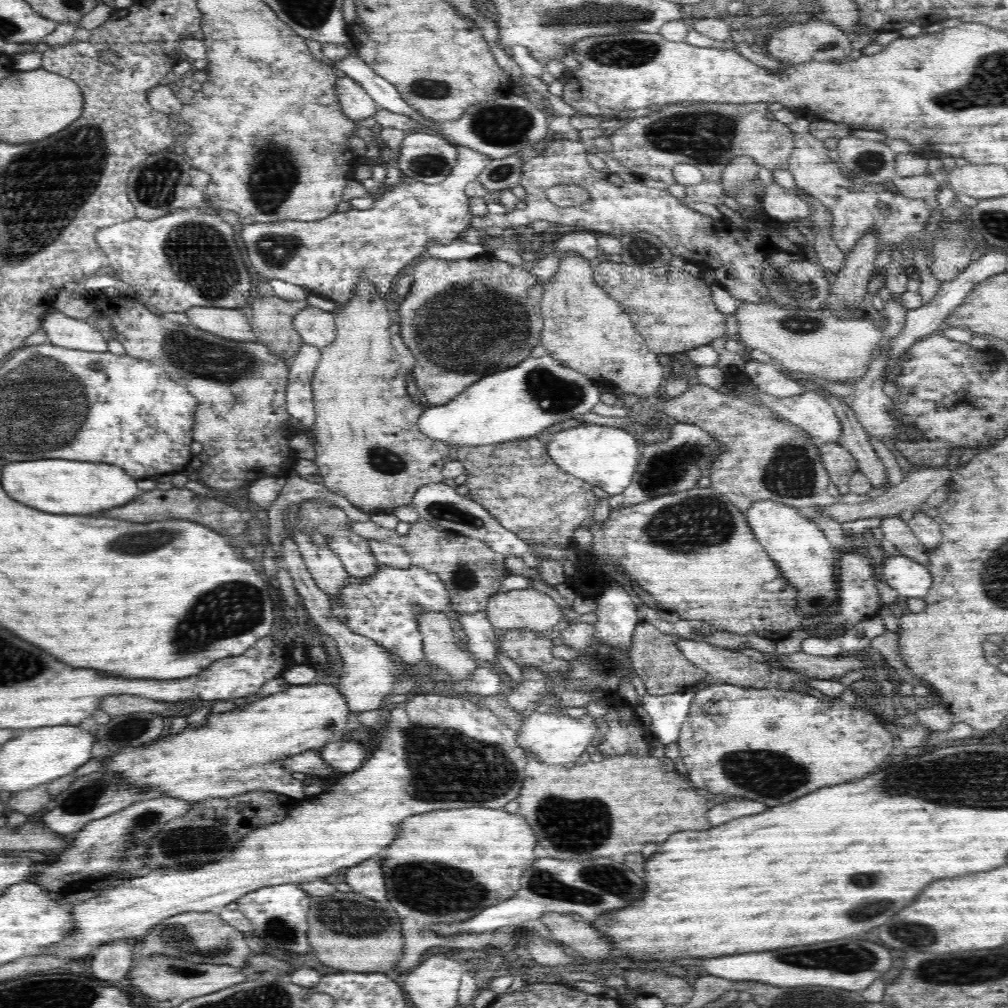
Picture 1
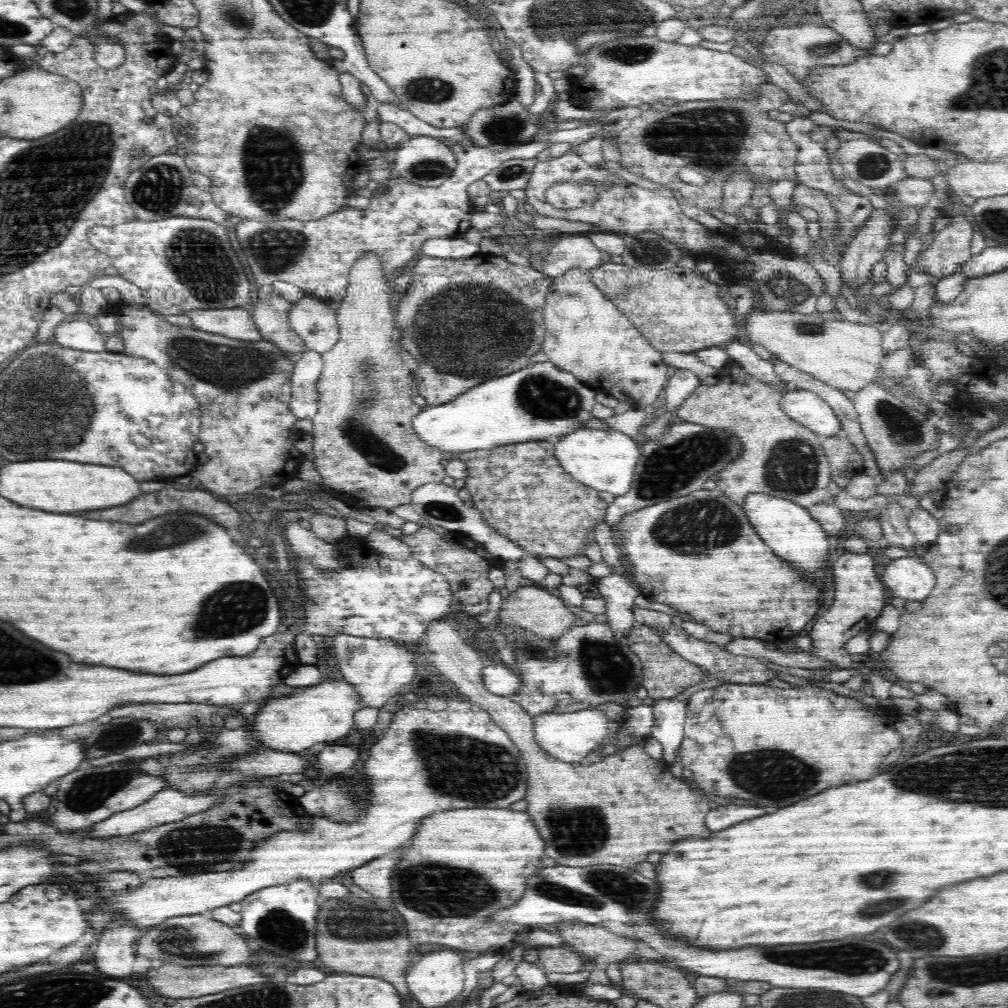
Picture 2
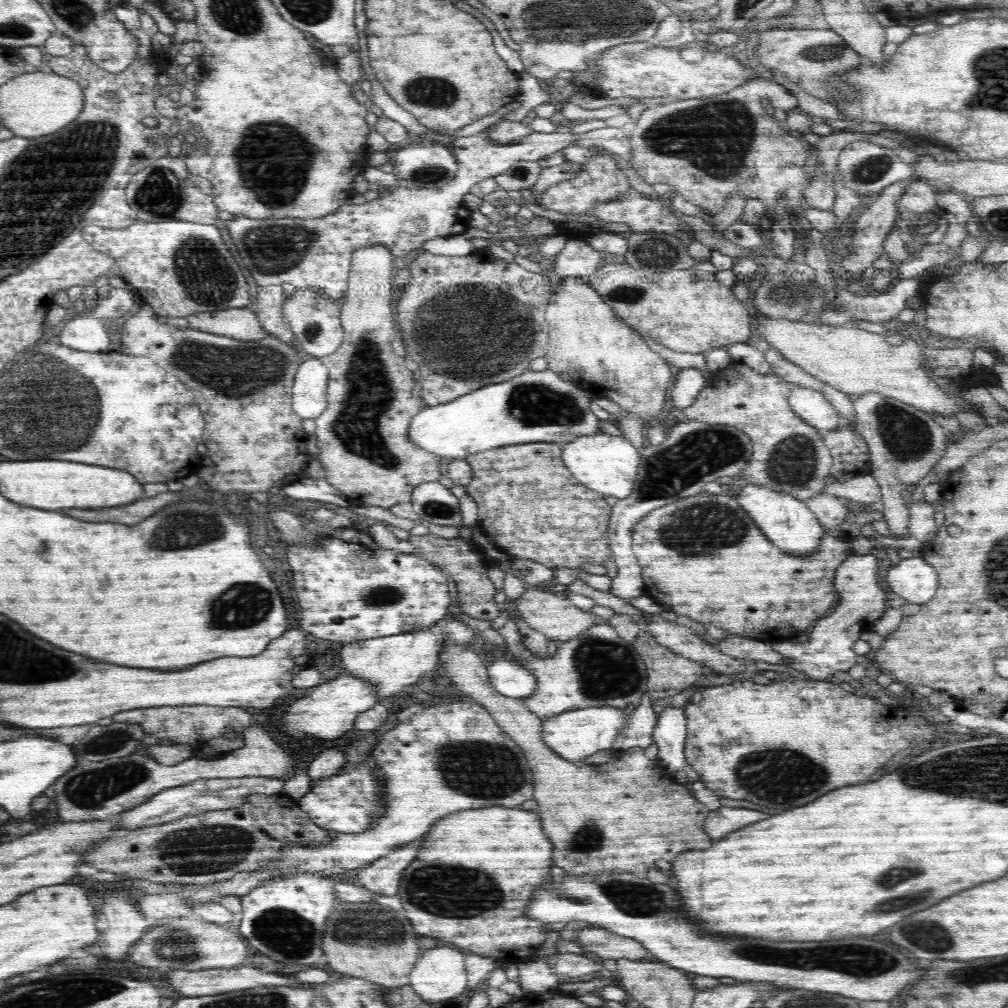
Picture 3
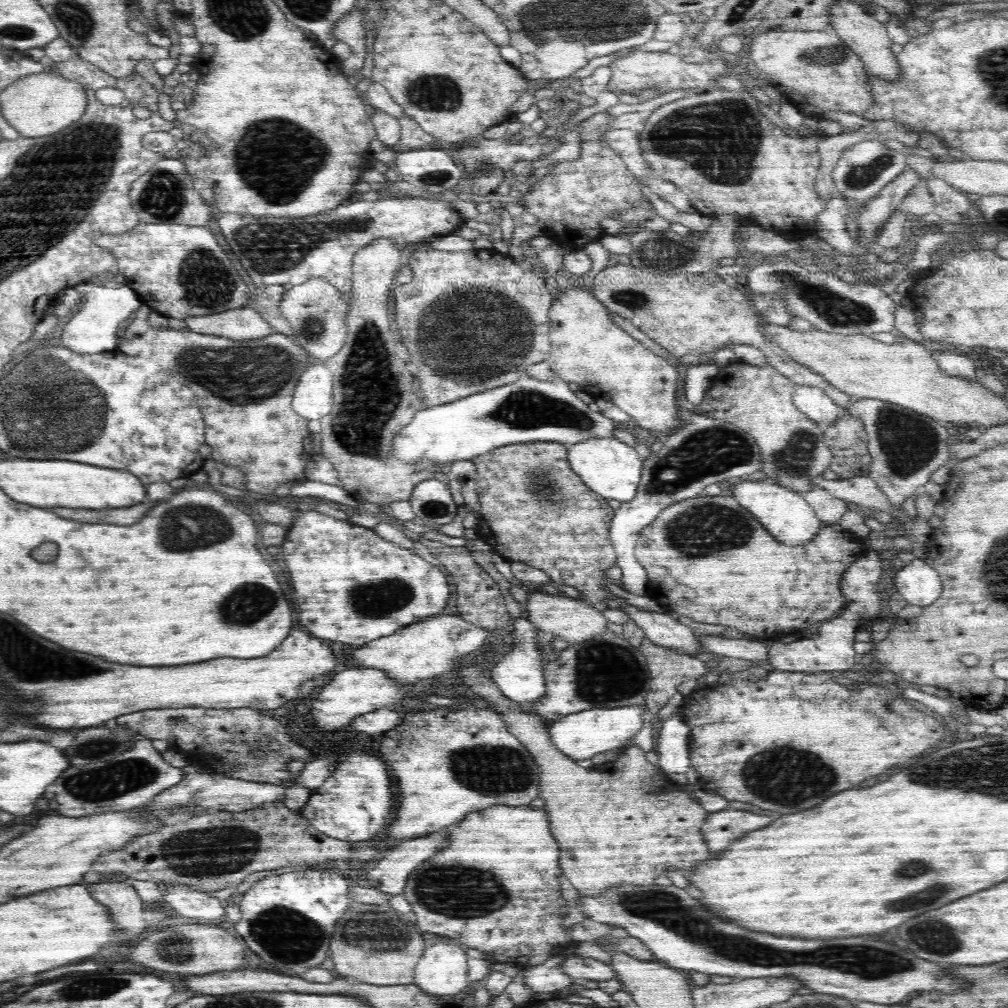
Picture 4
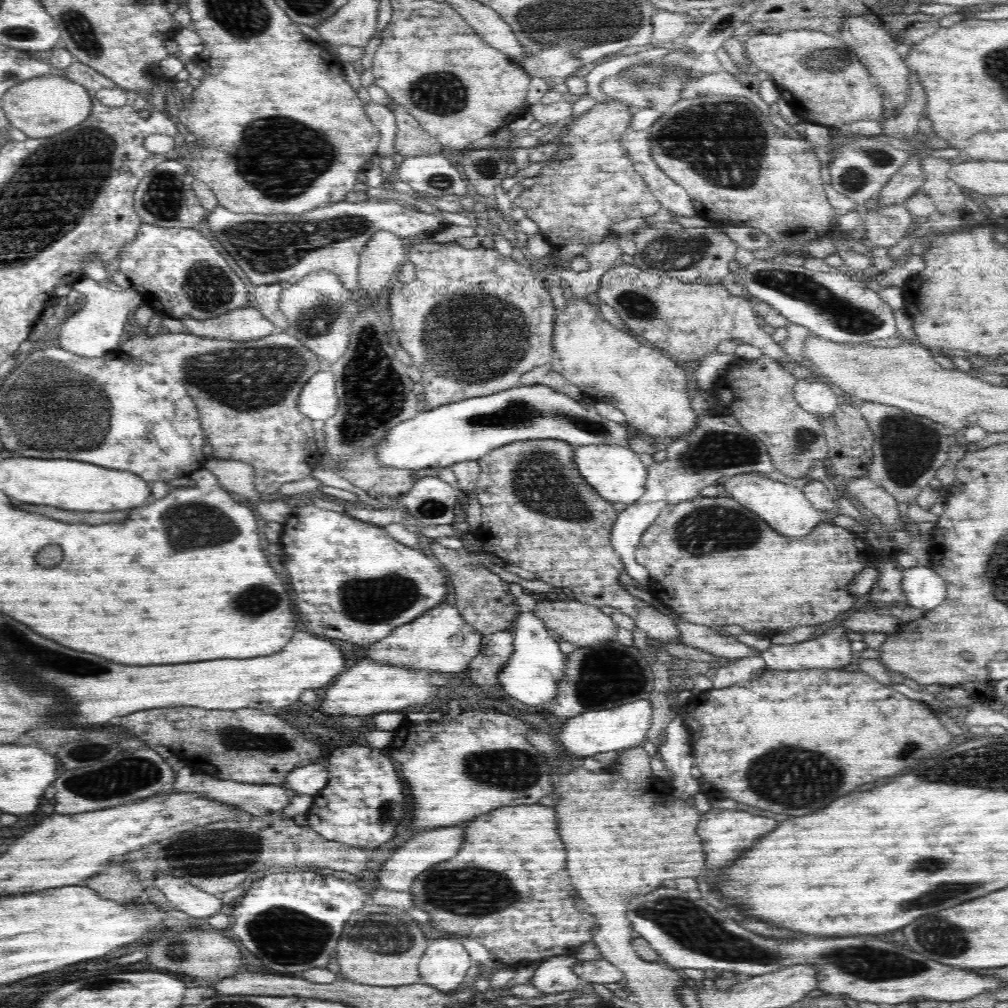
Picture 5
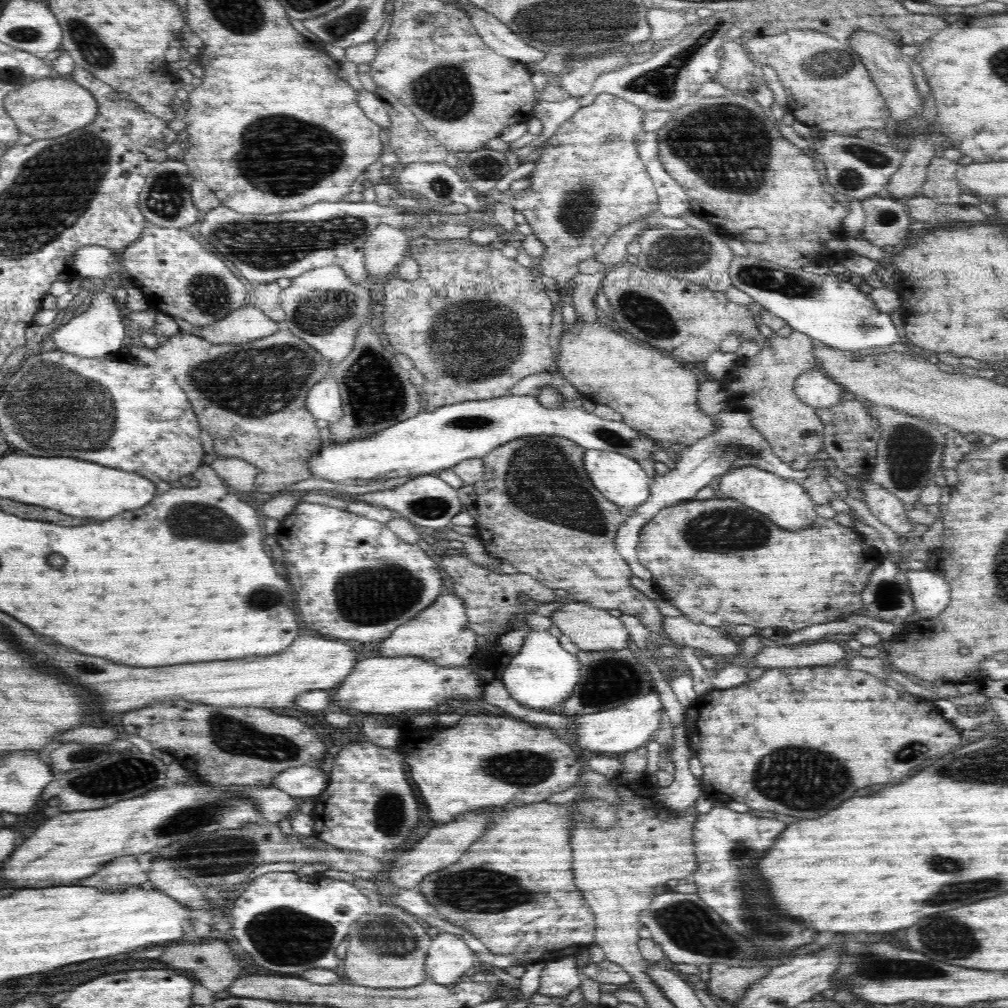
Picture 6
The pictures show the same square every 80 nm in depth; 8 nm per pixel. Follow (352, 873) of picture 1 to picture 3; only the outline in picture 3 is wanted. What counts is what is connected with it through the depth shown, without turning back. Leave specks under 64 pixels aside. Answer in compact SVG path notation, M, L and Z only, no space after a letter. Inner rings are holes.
M418 840L416 844L394 848L388 856L363 866L358 874L360 884L366 886L369 892L376 892L382 896L398 894L400 876L416 860L416 856L420 854L420 848L423 847L422 844L422 840Z

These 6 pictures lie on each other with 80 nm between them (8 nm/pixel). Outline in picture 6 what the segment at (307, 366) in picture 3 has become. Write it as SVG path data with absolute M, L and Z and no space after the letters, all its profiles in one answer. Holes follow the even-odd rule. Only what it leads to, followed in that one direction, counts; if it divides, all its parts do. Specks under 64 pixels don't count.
M329 375L322 378L322 384L314 384L308 396L308 410L314 417L334 424L342 420L342 399L338 392L338 384Z

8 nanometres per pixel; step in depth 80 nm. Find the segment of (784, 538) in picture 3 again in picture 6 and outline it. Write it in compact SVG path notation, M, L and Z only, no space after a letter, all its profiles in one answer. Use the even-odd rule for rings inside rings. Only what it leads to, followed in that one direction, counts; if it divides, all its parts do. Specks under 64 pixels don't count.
M745 466L730 469L715 481L716 488L720 490L720 498L732 498L760 511L776 525L790 531L799 531L811 527L818 515L814 511L815 503L801 483L782 478L773 472L758 468L757 466Z

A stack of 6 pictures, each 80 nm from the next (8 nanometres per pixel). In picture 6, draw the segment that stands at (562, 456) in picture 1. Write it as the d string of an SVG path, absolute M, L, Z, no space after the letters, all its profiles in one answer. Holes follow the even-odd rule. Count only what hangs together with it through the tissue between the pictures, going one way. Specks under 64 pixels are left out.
M585 449L584 467L590 477L592 484L612 503L618 507L636 508L642 505L650 496L650 479L642 466L631 458L626 458L615 452L604 452L602 450Z

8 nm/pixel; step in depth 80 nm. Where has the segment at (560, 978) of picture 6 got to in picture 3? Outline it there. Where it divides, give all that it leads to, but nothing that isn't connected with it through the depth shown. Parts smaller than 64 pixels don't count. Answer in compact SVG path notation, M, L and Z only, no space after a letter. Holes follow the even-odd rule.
M520 957L515 963L518 967L518 981L521 988L529 995L556 991L561 984L558 975L542 959L533 961Z

